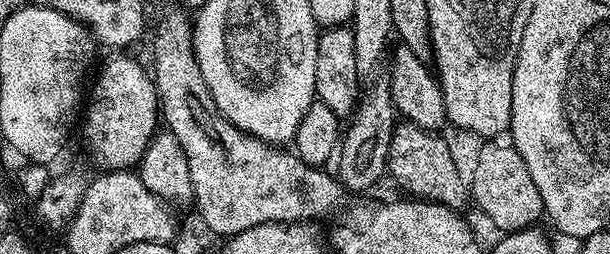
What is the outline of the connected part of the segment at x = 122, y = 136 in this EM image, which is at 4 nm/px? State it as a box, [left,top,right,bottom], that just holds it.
[80,53,160,172]

